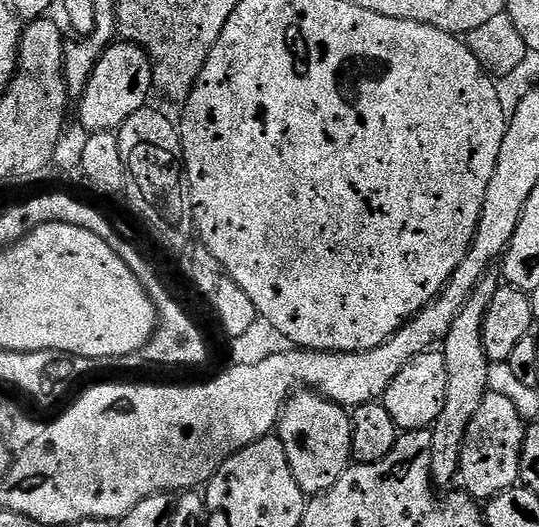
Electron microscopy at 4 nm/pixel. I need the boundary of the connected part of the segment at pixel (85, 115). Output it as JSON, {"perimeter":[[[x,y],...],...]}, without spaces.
{"perimeter":[[[123,39],[108,46],[92,69],[83,93],[79,94],[80,121],[89,134],[119,130],[134,115],[134,111],[149,104],[148,92],[153,92],[152,60],[138,45]]]}

